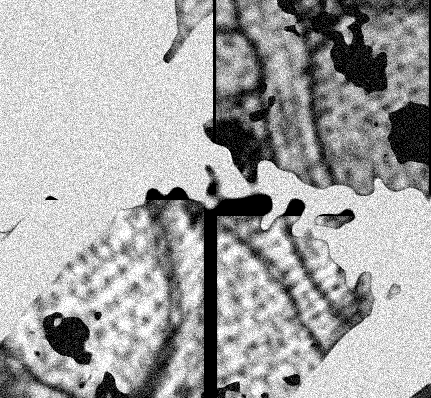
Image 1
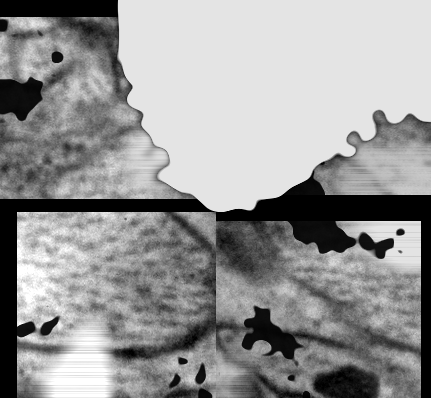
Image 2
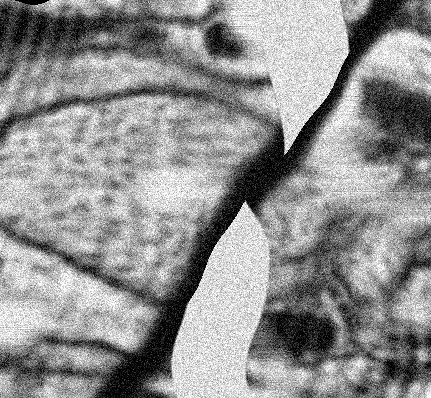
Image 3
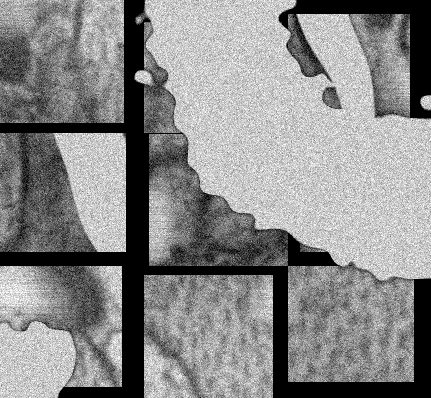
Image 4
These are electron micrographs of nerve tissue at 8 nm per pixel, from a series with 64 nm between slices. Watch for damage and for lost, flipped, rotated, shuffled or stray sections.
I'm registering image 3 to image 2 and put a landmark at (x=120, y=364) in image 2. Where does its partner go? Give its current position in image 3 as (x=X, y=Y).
(x=70, y=92)

